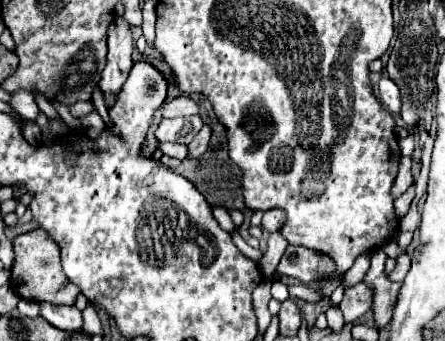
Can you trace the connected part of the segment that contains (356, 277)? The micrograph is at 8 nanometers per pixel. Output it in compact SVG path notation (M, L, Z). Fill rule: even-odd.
M370 254L357 257L354 265L345 273L342 279L342 285L345 289L352 287L363 281L366 272L370 267Z

